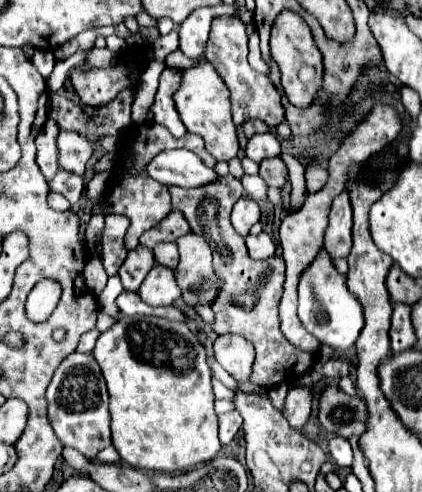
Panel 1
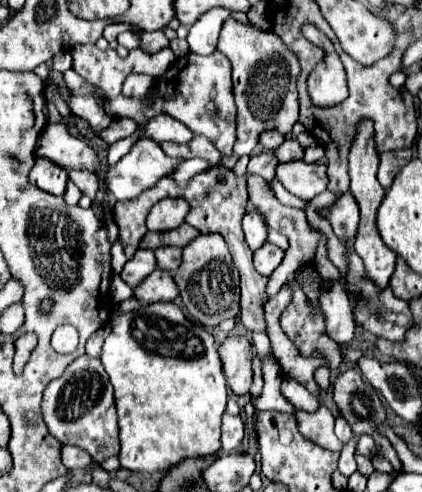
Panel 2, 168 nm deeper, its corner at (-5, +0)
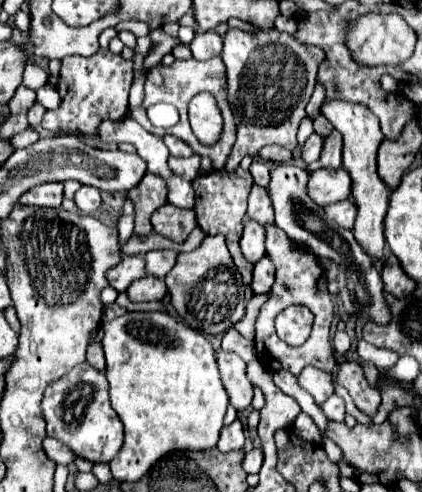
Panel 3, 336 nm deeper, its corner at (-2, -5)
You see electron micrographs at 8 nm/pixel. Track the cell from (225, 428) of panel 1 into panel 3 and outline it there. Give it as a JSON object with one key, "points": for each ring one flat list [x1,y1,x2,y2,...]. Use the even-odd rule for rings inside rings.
{"points":[[236,420,230,426,224,426,220,432,220,440,218,440,218,448,222,452,230,452,230,450,240,450,244,446,244,428,242,422]]}

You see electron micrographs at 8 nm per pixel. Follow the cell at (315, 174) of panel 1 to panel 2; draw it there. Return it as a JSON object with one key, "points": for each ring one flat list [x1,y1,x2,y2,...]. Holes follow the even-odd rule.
{"points":[[281,163,277,167,277,177,287,191,301,199,313,199,327,189,327,165,325,163]]}

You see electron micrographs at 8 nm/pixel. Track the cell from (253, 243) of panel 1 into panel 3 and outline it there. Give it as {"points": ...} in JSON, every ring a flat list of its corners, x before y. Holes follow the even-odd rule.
{"points":[[264,256,262,260,258,260,258,264,254,264,254,276,252,276,252,292,254,294,264,294,272,288,274,284,274,264,268,256]]}

